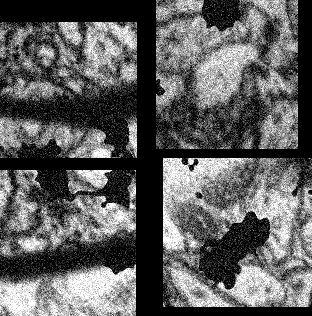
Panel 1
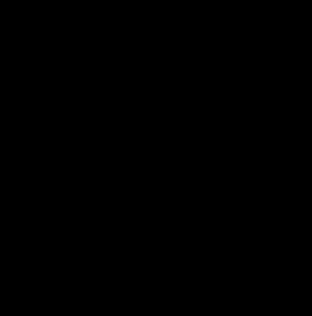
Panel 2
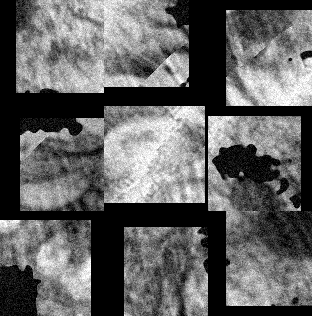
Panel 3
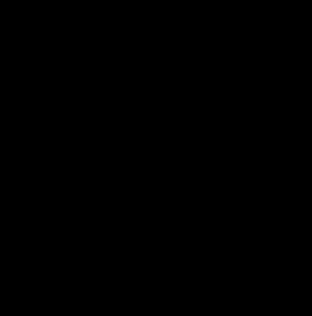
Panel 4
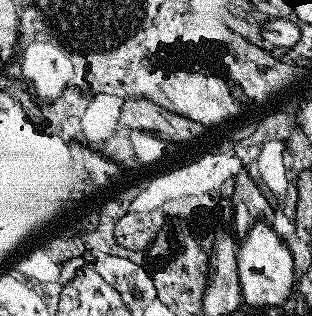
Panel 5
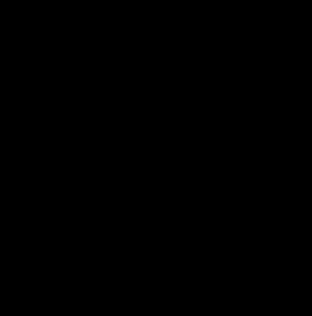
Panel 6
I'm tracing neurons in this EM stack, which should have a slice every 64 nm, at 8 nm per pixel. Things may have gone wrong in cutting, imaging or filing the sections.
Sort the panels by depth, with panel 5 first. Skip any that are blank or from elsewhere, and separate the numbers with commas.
5, 3, 1

